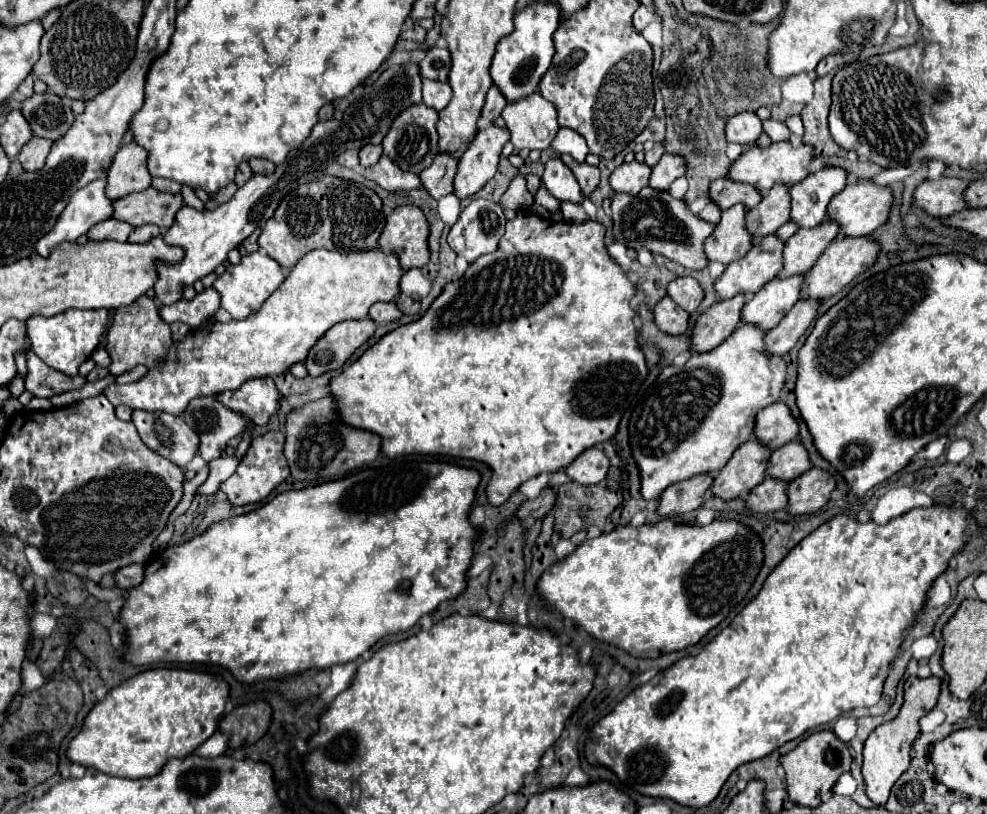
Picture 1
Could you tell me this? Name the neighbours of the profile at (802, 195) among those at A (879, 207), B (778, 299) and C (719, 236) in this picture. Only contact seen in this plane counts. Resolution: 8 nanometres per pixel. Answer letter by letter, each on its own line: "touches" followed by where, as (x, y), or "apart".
A: touches (831, 199)
B: apart
C: apart

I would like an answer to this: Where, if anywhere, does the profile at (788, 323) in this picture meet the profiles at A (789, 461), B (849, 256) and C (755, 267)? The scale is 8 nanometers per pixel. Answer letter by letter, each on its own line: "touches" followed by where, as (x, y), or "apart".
A: apart
B: touches (810, 299)
C: apart

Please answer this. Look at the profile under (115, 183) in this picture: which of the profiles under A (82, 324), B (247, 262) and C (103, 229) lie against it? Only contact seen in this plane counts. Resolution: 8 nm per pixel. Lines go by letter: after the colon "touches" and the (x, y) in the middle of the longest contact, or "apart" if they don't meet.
A: apart
B: apart
C: apart

